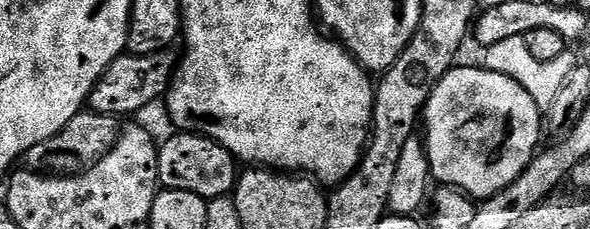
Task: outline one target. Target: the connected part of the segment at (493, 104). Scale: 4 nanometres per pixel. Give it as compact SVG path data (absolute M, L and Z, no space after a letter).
M455 67L440 79L424 110L424 144L435 182L485 199L507 189L530 166L544 133L544 117L520 83L477 68Z

